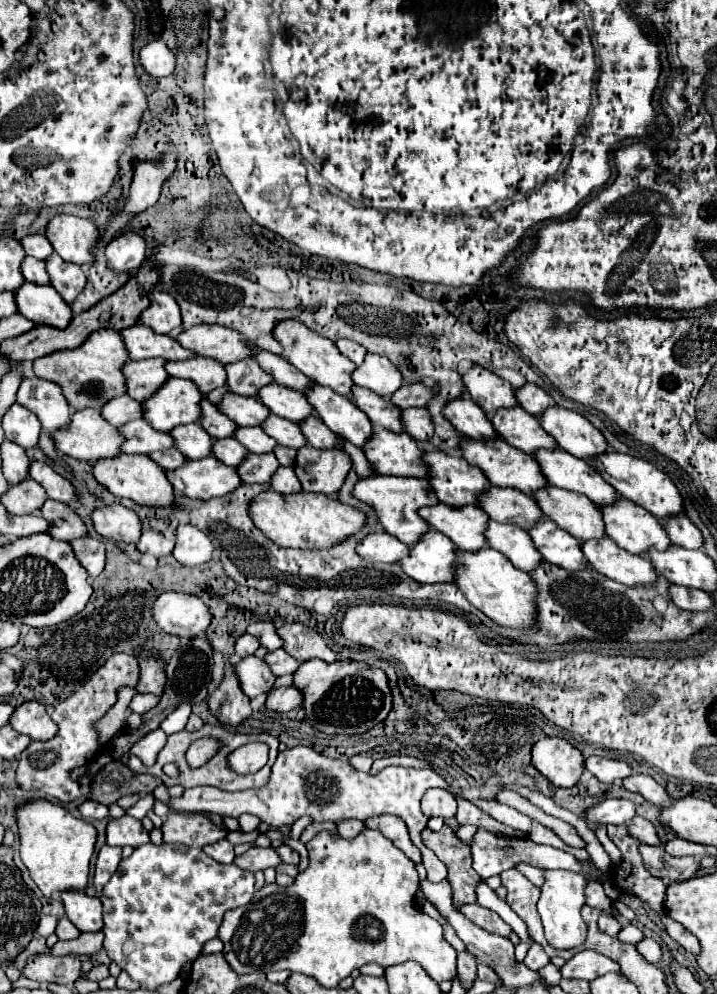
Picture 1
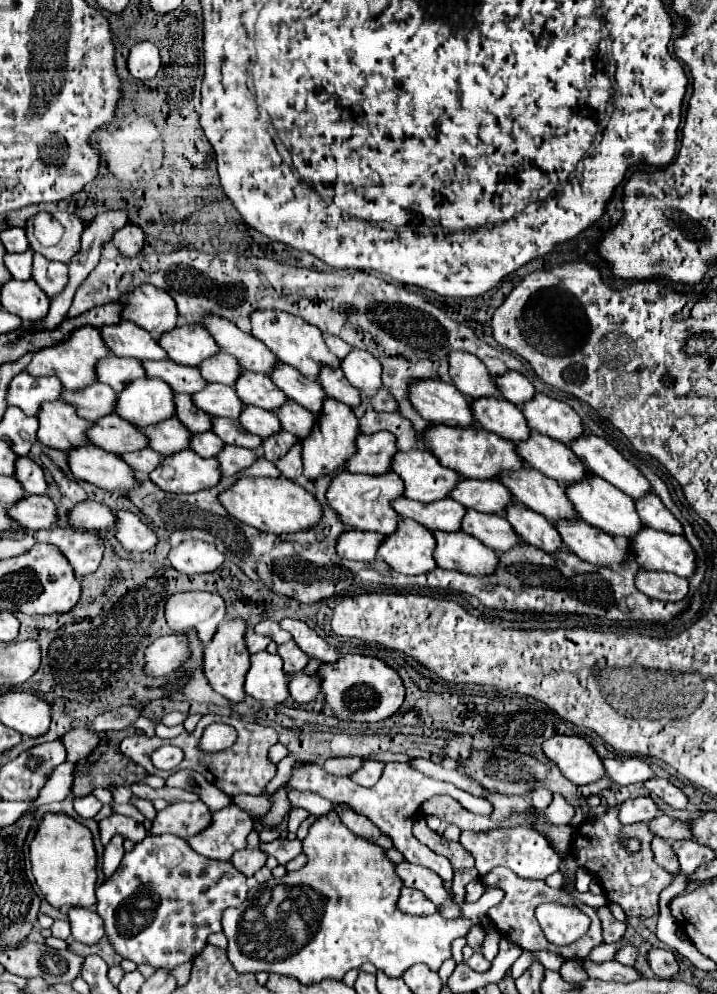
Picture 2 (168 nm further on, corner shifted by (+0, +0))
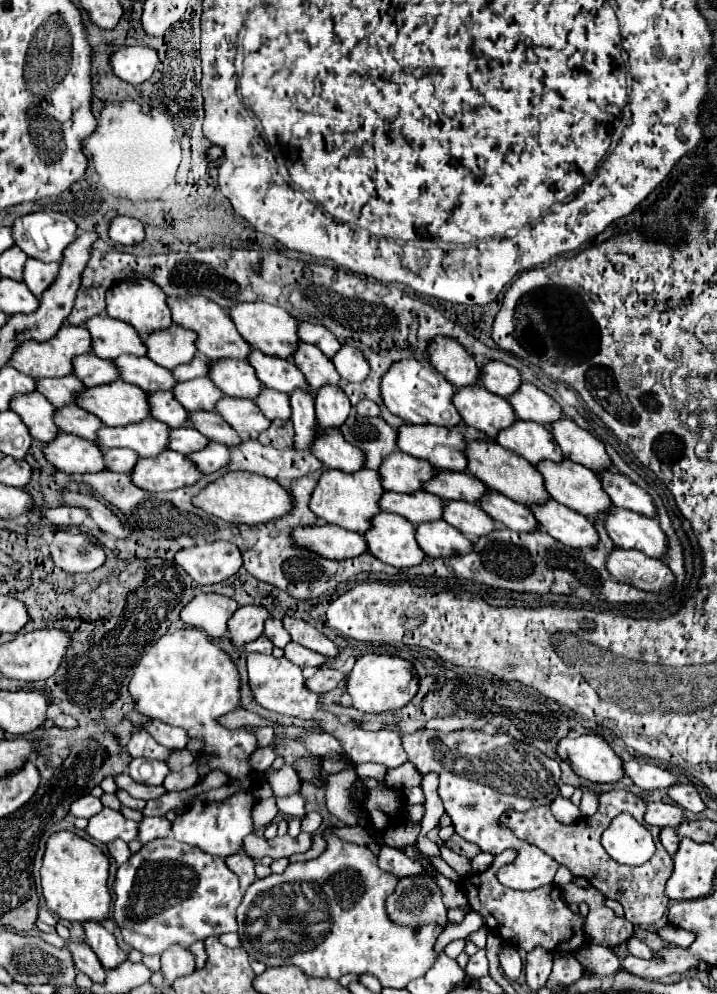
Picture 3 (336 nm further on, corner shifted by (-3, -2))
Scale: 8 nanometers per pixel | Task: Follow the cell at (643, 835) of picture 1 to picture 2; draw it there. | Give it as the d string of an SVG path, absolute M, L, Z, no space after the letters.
M659 815L657 819L653 819L653 823L649 823L649 829L655 835L661 835L665 839L669 839L671 843L677 839L691 839L691 821L681 821L681 819L673 819L667 815Z

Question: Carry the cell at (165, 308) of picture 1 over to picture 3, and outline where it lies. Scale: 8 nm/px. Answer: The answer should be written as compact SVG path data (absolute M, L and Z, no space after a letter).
M134 279L134 281L120 281L106 293L106 311L110 317L128 321L134 325L134 329L140 333L140 337L148 337L148 333L154 333L156 329L166 329L172 325L170 309L166 303L166 293L160 291L156 283L150 279Z

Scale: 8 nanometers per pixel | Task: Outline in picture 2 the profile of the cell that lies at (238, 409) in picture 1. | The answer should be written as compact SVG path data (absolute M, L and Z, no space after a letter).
M207 383L201 391L197 391L193 397L195 407L205 411L211 417L229 417L237 419L241 413L241 399L237 399L237 393L233 387L221 385L221 383Z

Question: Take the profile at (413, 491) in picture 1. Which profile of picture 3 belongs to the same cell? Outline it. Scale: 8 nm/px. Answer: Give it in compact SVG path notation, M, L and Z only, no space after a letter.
M326 469L312 493L310 509L326 519L326 523L344 527L348 531L366 533L372 529L372 517L380 513L380 497L384 495L384 487L380 485L380 471L372 469L360 469L356 473L344 473L338 469Z

